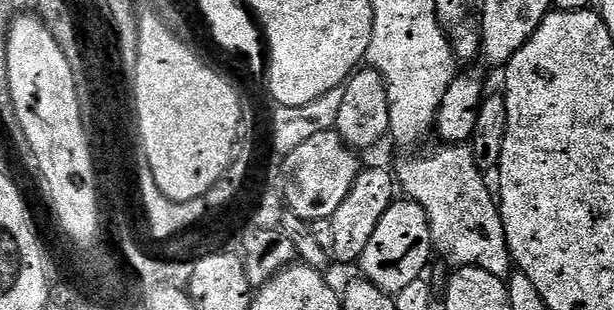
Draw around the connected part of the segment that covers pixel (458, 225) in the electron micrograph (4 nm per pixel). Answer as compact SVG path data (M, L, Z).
M444 144L443 149L435 149L428 157L407 157L399 165L397 172L397 185L403 189L408 198L417 202L425 211L431 228L431 243L436 254L448 257L452 266L466 267L472 265L481 271L489 271L489 275L497 275L508 278L513 272L511 253L507 250L505 239L505 227L499 214L499 206L496 198L487 190L483 182L484 174L475 166L475 160L471 154L470 144L461 145Z

